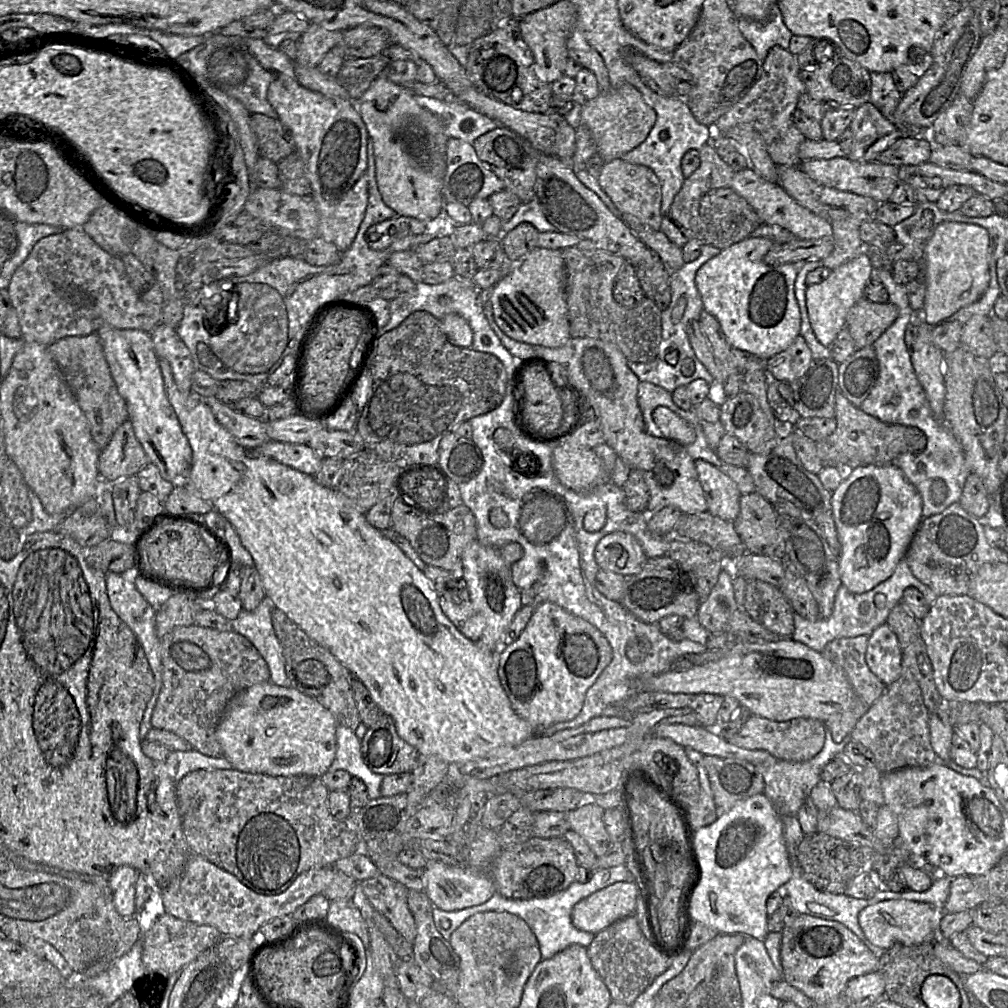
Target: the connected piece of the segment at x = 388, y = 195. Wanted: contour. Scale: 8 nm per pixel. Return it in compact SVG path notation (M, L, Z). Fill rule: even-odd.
M378 76L360 99L354 102L356 102L358 111L366 124L369 136L373 139L376 180L385 204L399 216L414 217L425 222L440 218L442 214L445 214L444 206L446 201L443 197L443 185L447 170L446 150L449 139L444 121L430 110L420 106L409 87L397 85L381 76ZM408 123L416 123L424 130L427 143L427 161L415 161L399 140L398 134L400 130Z

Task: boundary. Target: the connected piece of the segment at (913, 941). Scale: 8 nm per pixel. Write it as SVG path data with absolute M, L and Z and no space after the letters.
M887 900L864 908L858 916L859 925L867 940L881 949L888 950L895 945L915 946L933 940L931 919L934 908L930 904Z

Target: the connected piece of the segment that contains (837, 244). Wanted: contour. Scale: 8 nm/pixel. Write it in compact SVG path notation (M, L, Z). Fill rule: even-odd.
M853 217L830 221L832 227L833 252L822 259L821 266L833 270L866 252L866 246L859 237L858 222Z

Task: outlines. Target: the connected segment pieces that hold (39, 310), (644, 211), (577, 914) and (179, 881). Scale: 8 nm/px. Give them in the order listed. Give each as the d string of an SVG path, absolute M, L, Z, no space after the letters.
M83 228L67 229L61 233L50 235L39 240L32 248L26 260L14 272L7 290L18 315L24 342L36 342L45 347L65 337L92 334L103 326L111 326L117 329L138 329L144 332L151 332L161 321L162 305L145 302L139 297L130 284L121 256L113 255L103 249L83 230Z
M617 158L604 163L597 173L597 180L601 189L620 212L620 215L632 216L643 226L657 231L660 230L662 223L662 190L660 181L652 170L646 166L631 164Z
M634 882L613 883L583 898L572 910L573 925L594 935L614 922L633 915L639 890Z
M191 854L184 870L175 881L161 890L166 914L198 925L215 927L223 937L257 938L260 928L268 921L291 915L298 907L330 884L335 867L313 868L301 873L278 895L258 894L242 884L234 875L219 868L204 857Z

